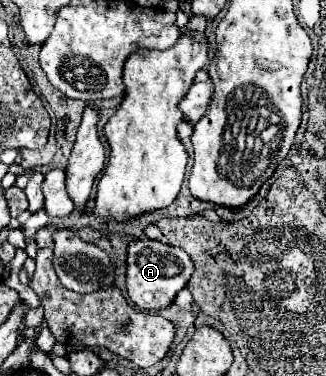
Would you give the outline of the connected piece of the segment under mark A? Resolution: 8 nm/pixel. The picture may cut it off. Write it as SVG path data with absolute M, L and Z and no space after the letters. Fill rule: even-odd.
M133 240L127 254L127 290L129 298L147 312L157 312L167 308L179 290L183 290L193 274L191 258L181 250L157 240Z

